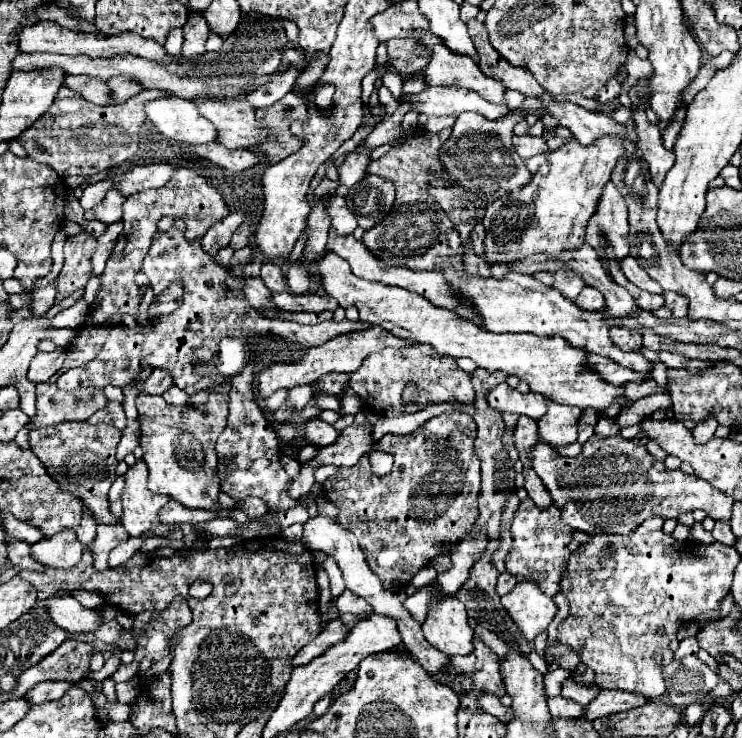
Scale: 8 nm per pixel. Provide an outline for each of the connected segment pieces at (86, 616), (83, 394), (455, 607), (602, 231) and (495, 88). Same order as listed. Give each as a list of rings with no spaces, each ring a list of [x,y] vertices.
[[[53,594],[47,600],[37,602],[35,608],[47,608],[51,622],[55,622],[55,626],[67,630],[75,638],[91,636],[101,622],[99,610],[89,610],[67,594],[65,596]]]
[[[53,376],[51,382],[37,384],[37,416],[31,420],[31,430],[59,422],[83,422],[107,404],[103,390],[77,388],[65,392],[57,388],[55,380],[57,376]]]
[[[445,596],[431,606],[423,632],[427,642],[447,656],[473,652],[473,628],[467,622],[465,604],[453,596]]]
[[[609,182],[599,200],[597,212],[587,224],[585,242],[597,250],[601,262],[605,262],[605,246],[613,248],[617,262],[629,256],[629,220],[627,220],[627,202],[619,194],[613,182]]]
[[[415,32],[413,34],[417,40],[423,42],[425,48],[431,48],[433,52],[433,58],[431,62],[427,64],[425,68],[425,80],[427,80],[427,86],[463,86],[463,88],[469,88],[473,92],[477,92],[479,96],[483,96],[485,100],[489,102],[495,102],[495,104],[503,104],[505,102],[505,86],[489,76],[485,76],[479,66],[469,58],[469,56],[461,56],[461,54],[453,54],[447,46],[443,46],[443,42],[433,36],[431,32]]]

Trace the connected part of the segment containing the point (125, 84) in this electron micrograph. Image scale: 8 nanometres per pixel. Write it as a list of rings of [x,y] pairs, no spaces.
[[[127,76],[109,78],[107,84],[109,84],[111,92],[113,92],[113,96],[111,96],[111,104],[121,104],[121,102],[125,102],[125,100],[129,100],[129,98],[133,98],[133,96],[137,96],[139,92],[145,90],[139,82],[131,80],[131,78],[127,78]]]

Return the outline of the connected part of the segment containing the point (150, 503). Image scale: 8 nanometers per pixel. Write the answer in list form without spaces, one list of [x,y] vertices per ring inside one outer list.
[[[139,458],[125,474],[125,488],[121,492],[123,516],[121,522],[129,536],[141,536],[145,530],[159,524],[159,508],[169,498],[147,490],[147,466]]]

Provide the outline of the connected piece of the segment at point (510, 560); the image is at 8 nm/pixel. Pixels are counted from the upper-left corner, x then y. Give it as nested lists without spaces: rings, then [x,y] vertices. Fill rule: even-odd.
[[[525,498],[515,512],[509,532],[515,538],[505,558],[507,572],[515,576],[517,582],[527,582],[527,580],[537,582],[547,596],[555,596],[559,592],[559,582],[565,572],[567,560],[571,556],[569,542],[573,536],[573,528],[563,524],[561,512],[557,510],[557,506],[551,504],[547,510],[539,510],[531,498]]]

